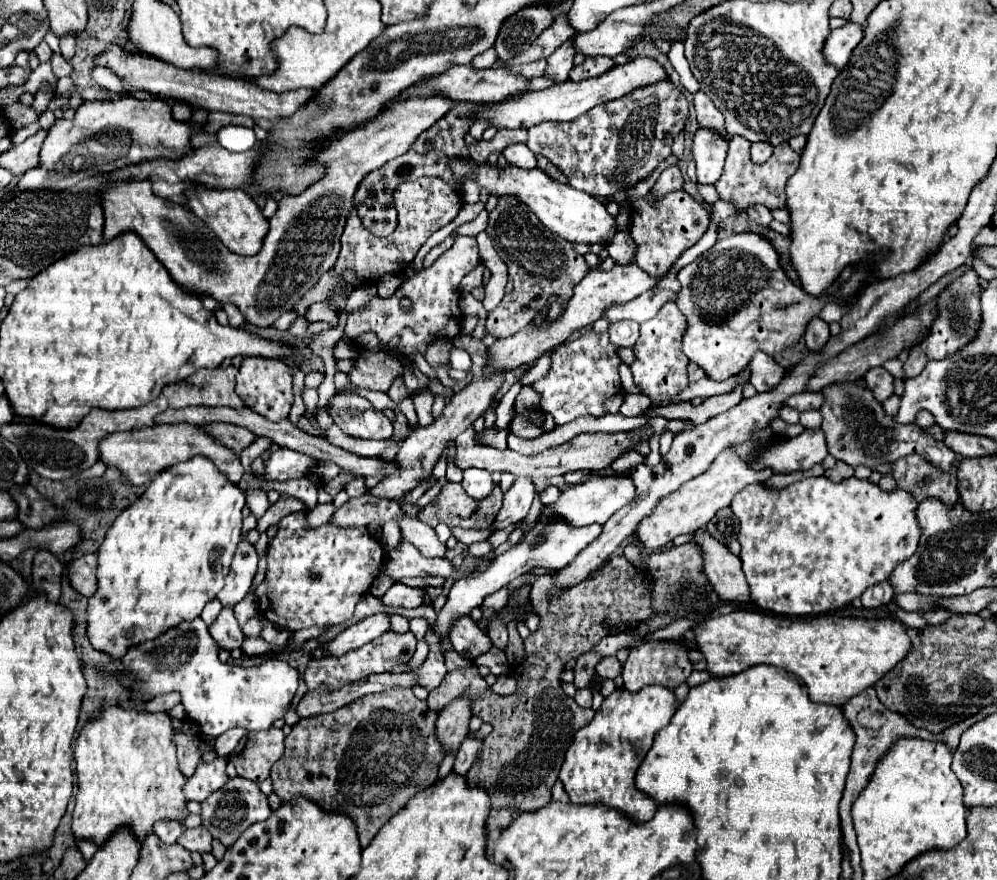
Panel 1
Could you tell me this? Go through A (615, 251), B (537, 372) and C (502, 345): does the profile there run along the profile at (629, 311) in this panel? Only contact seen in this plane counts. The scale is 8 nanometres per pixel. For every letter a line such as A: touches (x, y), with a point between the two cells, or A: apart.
A: apart
B: apart
C: touches (627, 301)

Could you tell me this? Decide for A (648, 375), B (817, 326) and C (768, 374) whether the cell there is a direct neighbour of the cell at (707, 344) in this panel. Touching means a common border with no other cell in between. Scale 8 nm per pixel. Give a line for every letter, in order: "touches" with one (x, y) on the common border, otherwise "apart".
A: touches (683, 331)
B: touches (807, 323)
C: touches (758, 350)

